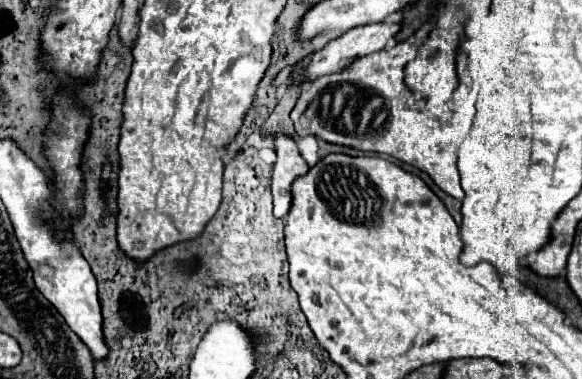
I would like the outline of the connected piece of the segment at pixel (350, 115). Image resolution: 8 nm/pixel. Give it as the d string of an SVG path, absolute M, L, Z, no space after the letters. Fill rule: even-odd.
M429 20L405 42L357 58L341 72L321 76L315 82L309 82L309 88L303 88L291 112L291 120L297 134L313 134L315 138L321 138L329 144L349 146L361 152L379 152L411 164L427 172L443 192L447 192L455 200L463 200L457 170L457 148L463 136L457 136L457 112L467 102L471 92L471 76L467 70L469 60L463 50L463 42L467 38L461 36L461 46L457 50L459 84L453 94L449 94L449 98L443 100L437 96L417 96L405 86L407 66L415 58L415 52L421 48L421 44L427 40L433 26L435 20ZM303 114L309 114L311 118L309 128L301 128L299 124L299 118Z

